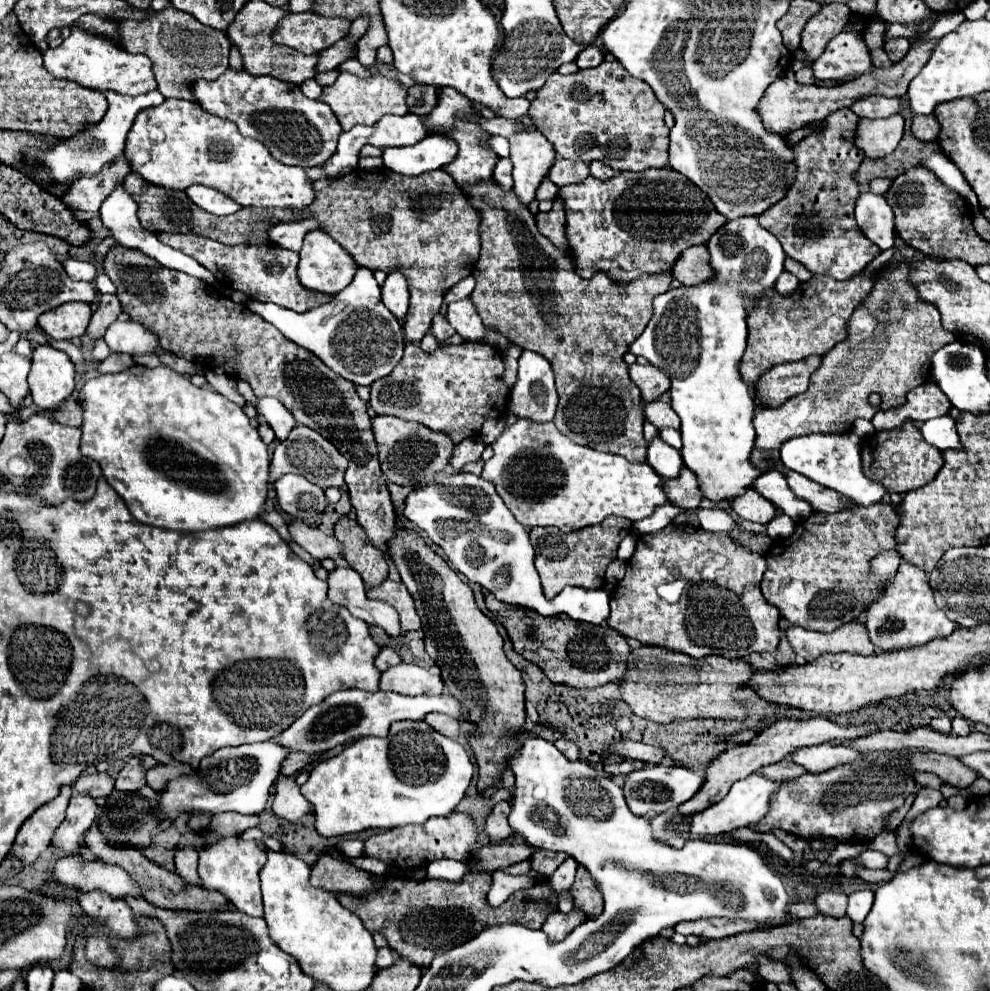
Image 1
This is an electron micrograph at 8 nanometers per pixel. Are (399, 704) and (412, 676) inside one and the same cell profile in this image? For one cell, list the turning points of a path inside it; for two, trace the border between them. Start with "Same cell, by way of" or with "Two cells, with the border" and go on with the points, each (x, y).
Two cells, with the border (380, 690), (394, 691), (395, 693), (400, 693), (401, 695), (406, 696), (415, 696), (422, 694), (440, 695), (442, 692), (446, 690)

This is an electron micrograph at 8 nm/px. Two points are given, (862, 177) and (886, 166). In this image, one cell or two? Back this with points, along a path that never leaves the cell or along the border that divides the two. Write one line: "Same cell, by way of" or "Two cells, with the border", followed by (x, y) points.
Same cell, by way of (874, 170)

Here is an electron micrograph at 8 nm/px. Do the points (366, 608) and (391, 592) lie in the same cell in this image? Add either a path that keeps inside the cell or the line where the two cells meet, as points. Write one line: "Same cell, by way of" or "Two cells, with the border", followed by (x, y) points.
Two cells, with the border (366, 591), (367, 595), (370, 598), (387, 601), (387, 603), (390, 603), (397, 610), (402, 625), (402, 630), (407, 633)

